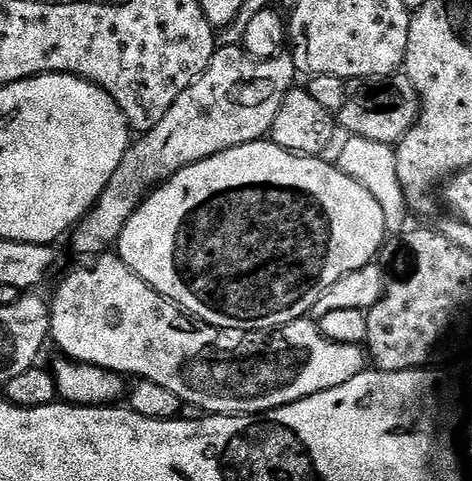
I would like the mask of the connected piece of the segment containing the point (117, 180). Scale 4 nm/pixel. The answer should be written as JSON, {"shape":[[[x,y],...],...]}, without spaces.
{"shape":[[[225,44],[217,48],[215,55],[210,59],[210,67],[206,67],[202,76],[193,85],[186,87],[186,91],[182,91],[178,99],[174,99],[174,107],[166,111],[162,123],[158,123],[158,127],[136,139],[140,141],[133,140],[129,144],[118,171],[114,171],[110,183],[102,191],[96,204],[88,210],[88,214],[80,220],[79,225],[75,226],[71,234],[73,247],[80,253],[92,253],[91,255],[105,252],[119,242],[130,215],[139,207],[153,183],[163,183],[180,169],[207,157],[213,157],[216,153],[267,138],[272,132],[274,115],[278,115],[282,99],[286,99],[288,92],[294,88],[295,81],[292,80],[297,80],[297,77],[296,64],[292,62],[291,56],[260,59],[250,55],[240,45]]]}

